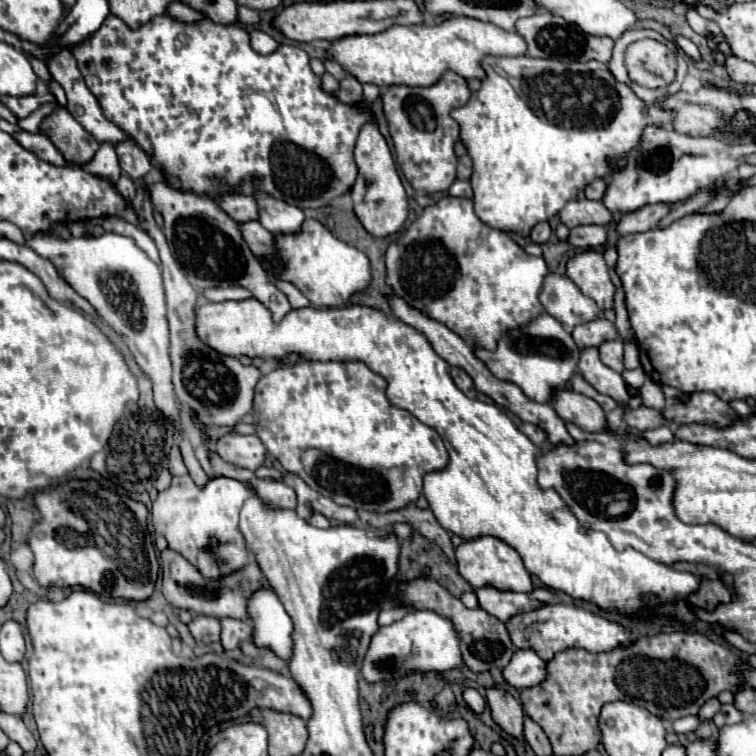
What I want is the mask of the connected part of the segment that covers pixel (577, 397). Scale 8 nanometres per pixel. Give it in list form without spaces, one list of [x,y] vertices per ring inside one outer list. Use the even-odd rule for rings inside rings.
[[[570,388],[554,390],[550,404],[564,422],[582,428],[584,432],[598,432],[606,424],[604,410],[600,408],[600,404]]]

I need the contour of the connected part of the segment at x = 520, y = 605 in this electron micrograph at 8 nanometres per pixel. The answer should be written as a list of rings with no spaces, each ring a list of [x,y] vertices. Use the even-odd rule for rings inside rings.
[[[494,586],[476,588],[474,594],[478,598],[480,608],[486,610],[488,614],[496,616],[502,622],[506,622],[514,614],[520,614],[522,610],[534,610],[542,604],[538,600],[530,600],[526,594],[510,592],[510,590],[498,590]]]

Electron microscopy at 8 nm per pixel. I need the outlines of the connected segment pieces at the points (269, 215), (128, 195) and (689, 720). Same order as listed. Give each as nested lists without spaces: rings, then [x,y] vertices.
[[[256,196],[258,204],[258,222],[270,232],[298,232],[302,226],[304,212],[298,206],[290,206],[274,196]]]
[[[126,174],[116,182],[116,190],[126,198],[126,200],[132,200],[136,196],[136,184],[132,178],[128,178]]]
[[[684,716],[684,718],[678,718],[672,722],[672,730],[676,734],[686,734],[686,732],[694,732],[698,728],[698,718],[696,716]]]

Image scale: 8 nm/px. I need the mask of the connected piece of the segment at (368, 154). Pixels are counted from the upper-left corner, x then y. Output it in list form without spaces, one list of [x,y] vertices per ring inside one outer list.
[[[366,124],[360,130],[360,136],[354,148],[354,160],[358,166],[358,178],[350,194],[352,194],[354,212],[358,220],[372,236],[384,238],[384,236],[396,234],[402,228],[404,220],[408,218],[408,196],[396,172],[390,148],[384,136],[378,132],[378,124]]]

